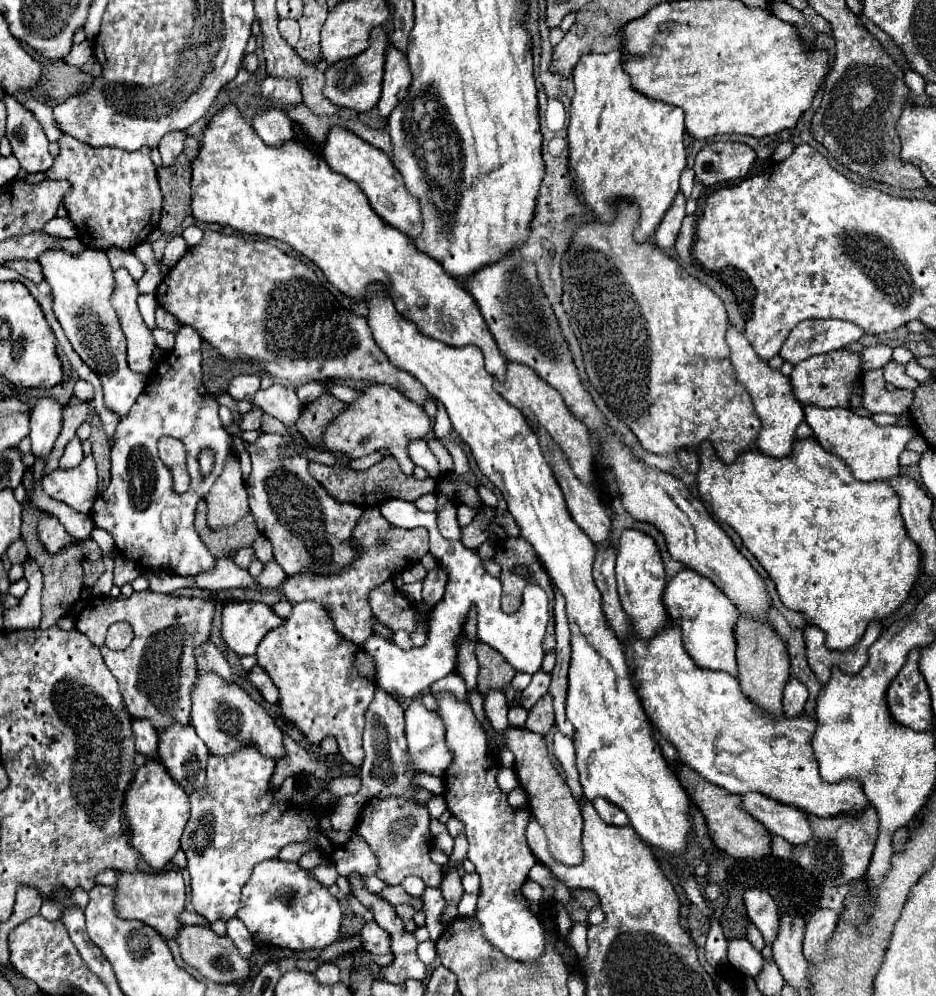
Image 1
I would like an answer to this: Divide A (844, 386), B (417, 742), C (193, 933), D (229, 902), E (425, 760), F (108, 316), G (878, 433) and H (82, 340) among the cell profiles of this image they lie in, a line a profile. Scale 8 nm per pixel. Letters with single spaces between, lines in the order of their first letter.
A
B E
C
D
F H
G

